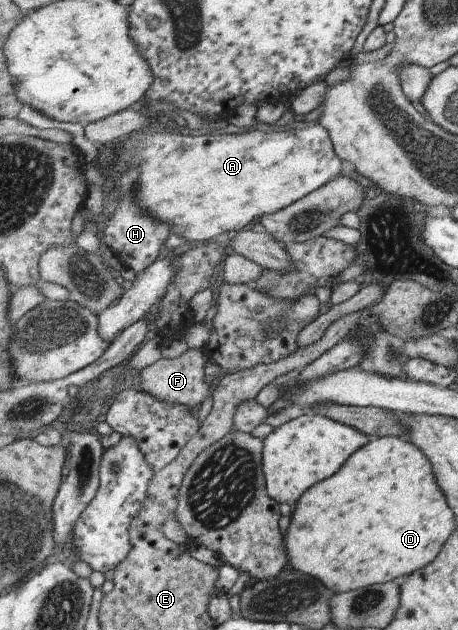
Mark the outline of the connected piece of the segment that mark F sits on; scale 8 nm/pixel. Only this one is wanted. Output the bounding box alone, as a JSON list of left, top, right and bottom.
[140,349,215,410]

